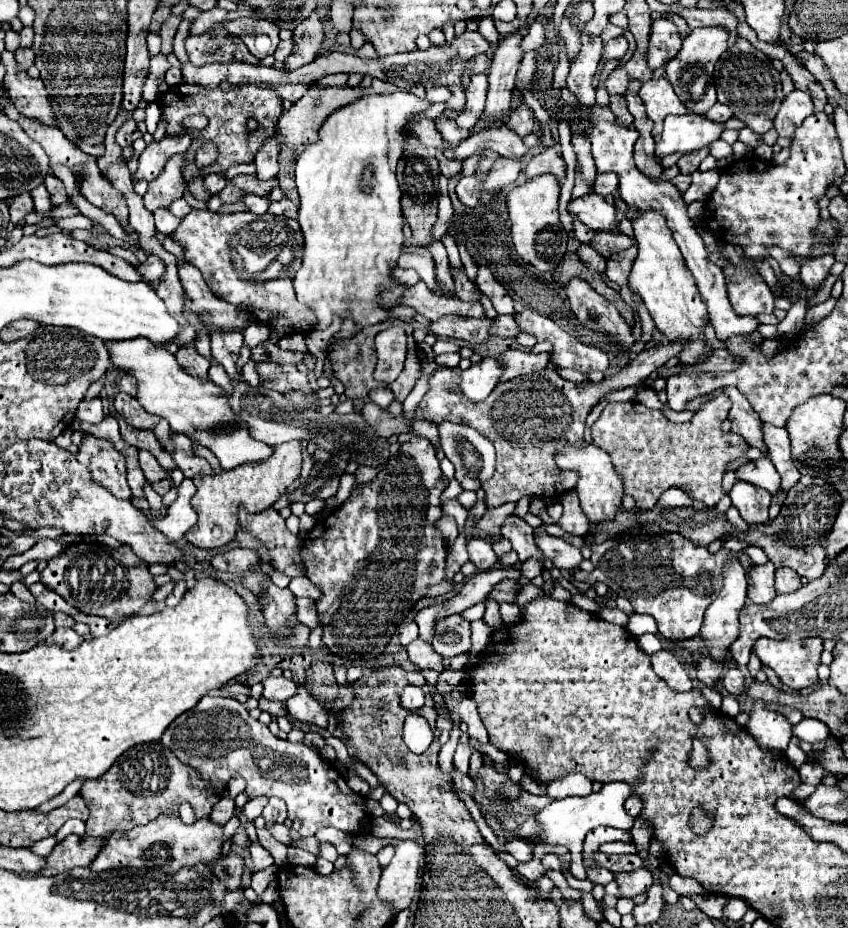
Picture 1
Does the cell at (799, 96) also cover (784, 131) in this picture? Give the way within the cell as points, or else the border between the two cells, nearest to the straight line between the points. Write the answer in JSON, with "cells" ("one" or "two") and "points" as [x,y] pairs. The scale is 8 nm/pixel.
{"cells":"one","points":[[784,119]]}

